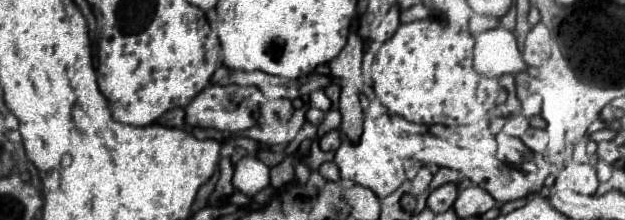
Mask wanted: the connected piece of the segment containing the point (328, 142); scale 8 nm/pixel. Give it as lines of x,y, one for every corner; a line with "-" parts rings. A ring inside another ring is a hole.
337,129
325,133
325,135
319,139
321,151
335,151
339,145
341,145
341,133
339,133

